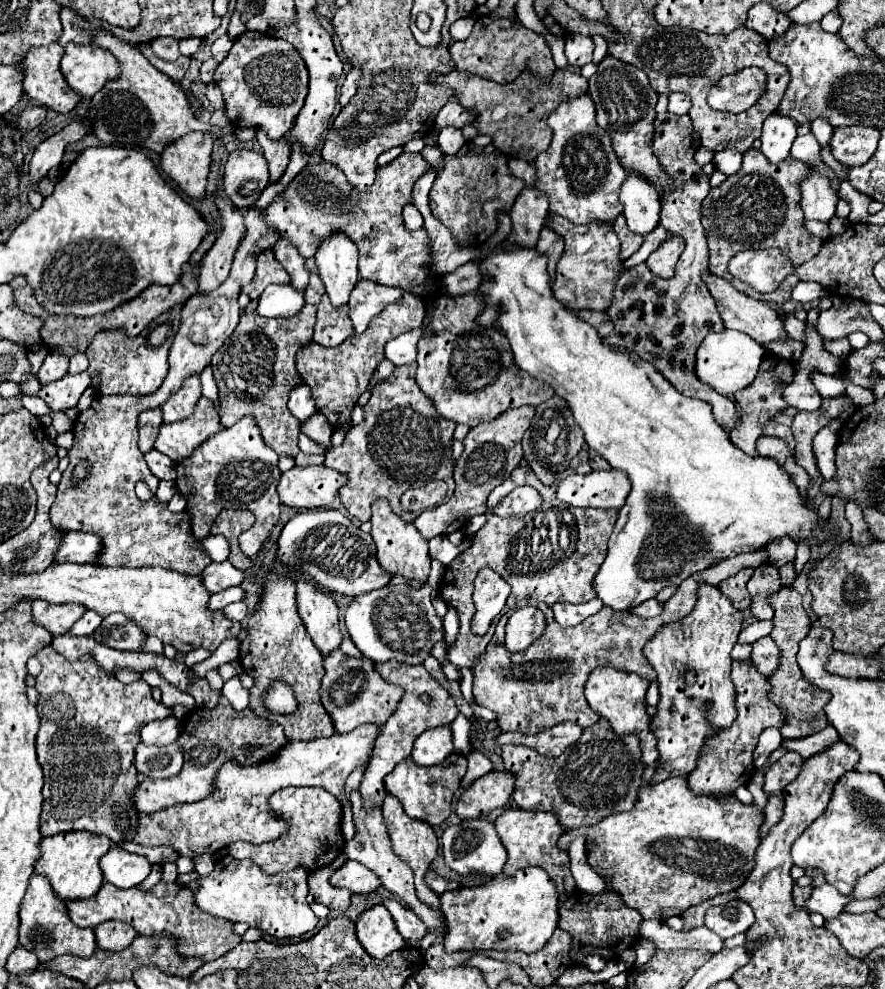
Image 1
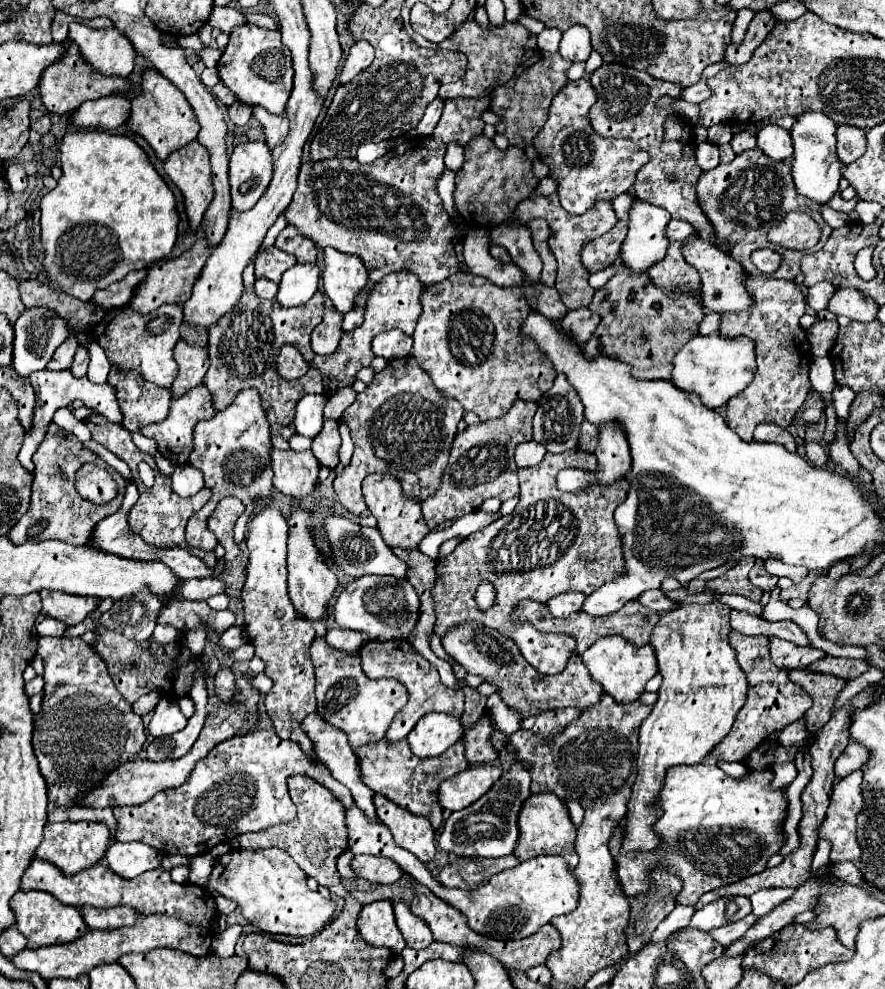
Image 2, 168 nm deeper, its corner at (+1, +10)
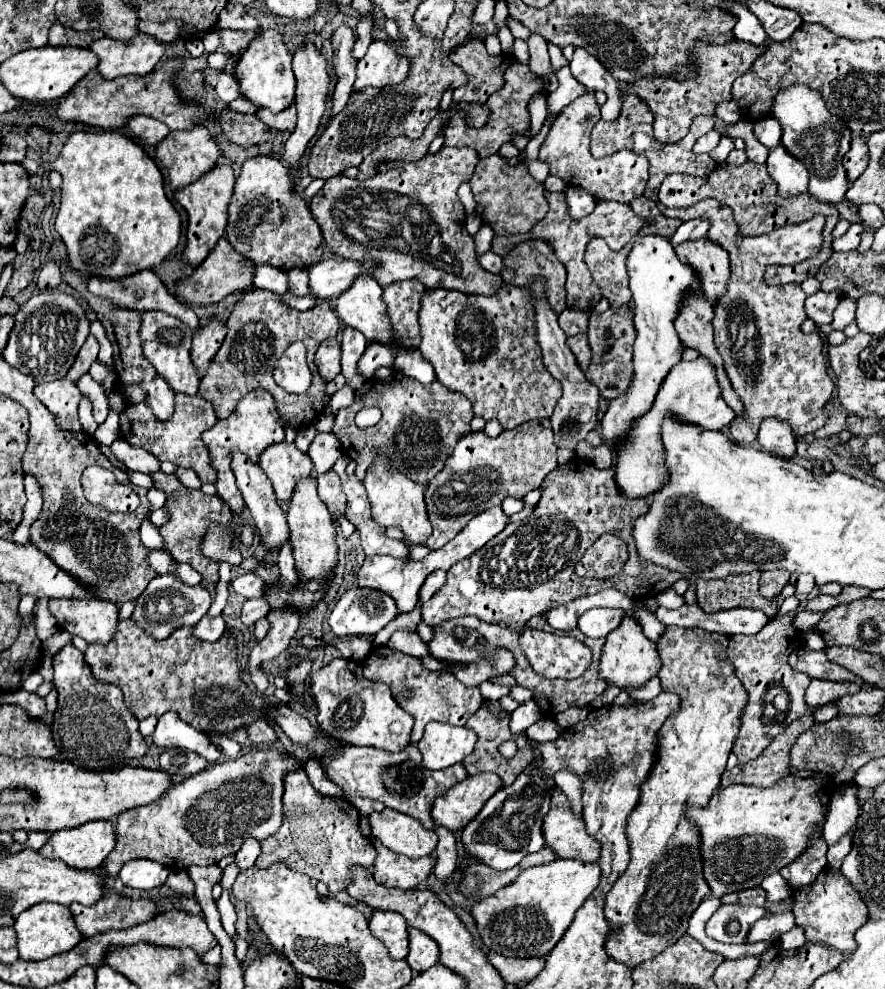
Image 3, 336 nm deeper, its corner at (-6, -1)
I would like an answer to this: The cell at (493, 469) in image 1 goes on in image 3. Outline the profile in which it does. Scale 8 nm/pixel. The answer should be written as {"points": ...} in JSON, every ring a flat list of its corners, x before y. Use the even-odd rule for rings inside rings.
{"points":[[532,420,526,422,524,426,518,426,514,430,502,430,496,438,486,436,484,432,472,432,460,438,456,444,452,456,446,460,446,466,436,478,428,484,426,488,426,506,428,506,428,516,432,522,432,536,426,540,426,546,430,550,442,548,448,540,452,540,468,520,472,520,476,514,480,514,486,508,500,506,504,498,524,498,530,490,538,488,548,472,556,468,556,444,552,438,552,428,550,420]]}

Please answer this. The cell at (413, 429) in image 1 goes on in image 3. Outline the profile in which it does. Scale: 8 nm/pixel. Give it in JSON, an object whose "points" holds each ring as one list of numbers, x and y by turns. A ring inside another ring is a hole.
{"points":[[392,370,386,380,366,380,366,384,356,390,354,402,336,412,332,432,338,436,344,454,358,464,356,478,360,482,372,466,372,460,386,456,396,470,426,486,444,468,444,462,452,454,456,442,464,434,470,434,470,420,472,406,464,394,450,392,438,380,424,386,400,370],[372,406,382,410,380,422,372,428,358,428,354,422,356,412]]}

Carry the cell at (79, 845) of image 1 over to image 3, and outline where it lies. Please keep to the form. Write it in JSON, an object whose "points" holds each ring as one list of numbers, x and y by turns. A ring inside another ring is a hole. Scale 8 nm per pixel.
{"points":[[96,820,78,828,58,830,40,848,40,854,50,860,62,860,76,870,92,870,102,866,114,846,116,834,112,824,108,820]]}

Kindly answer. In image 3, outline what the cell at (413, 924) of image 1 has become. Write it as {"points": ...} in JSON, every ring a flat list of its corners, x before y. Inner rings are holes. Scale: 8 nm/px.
{"points":[[408,928,408,934,410,934,410,954,406,956,406,962,410,964,410,968,414,972,424,972,432,968,440,956,436,940,428,938,428,934,416,928]]}

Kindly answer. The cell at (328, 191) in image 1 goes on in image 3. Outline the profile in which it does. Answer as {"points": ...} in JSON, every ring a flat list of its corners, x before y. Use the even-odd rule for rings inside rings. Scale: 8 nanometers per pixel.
{"points":[[440,148,436,154,426,154,422,160,380,172,374,178,358,180,344,174,326,180,322,190,310,200,312,218,318,222,326,246,334,256,348,260,372,260,376,266,372,278,380,286,388,286,398,280,420,280,426,288,448,288,464,294,484,294,490,296,500,288,502,278,488,274,476,262,474,240,468,238,464,228,464,206,456,196,460,182,470,180,474,166,478,164,478,154,472,148]]}

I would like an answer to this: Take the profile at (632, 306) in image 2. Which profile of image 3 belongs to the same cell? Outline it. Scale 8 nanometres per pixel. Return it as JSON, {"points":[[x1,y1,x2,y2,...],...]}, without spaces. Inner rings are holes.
{"points":[[624,304,620,308,608,308,604,314,596,314,596,312,590,314,588,342,592,348,592,362,586,370,586,378,598,386,600,396,604,400,618,398,632,384,634,338,636,338,636,330,634,330,634,322,632,322,632,304]]}

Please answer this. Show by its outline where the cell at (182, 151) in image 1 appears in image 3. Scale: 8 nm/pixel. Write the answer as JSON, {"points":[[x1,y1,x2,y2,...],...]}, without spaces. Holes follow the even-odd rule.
{"points":[[216,164,214,170,208,170,190,186,176,190,174,198,188,212,188,232,186,232,188,240,186,240,186,248,184,248,184,262,188,262,190,266,198,266,208,256,208,252,214,248,218,238,222,238,226,220,228,220,226,210,228,210,232,190,234,190,234,172,226,164]]}

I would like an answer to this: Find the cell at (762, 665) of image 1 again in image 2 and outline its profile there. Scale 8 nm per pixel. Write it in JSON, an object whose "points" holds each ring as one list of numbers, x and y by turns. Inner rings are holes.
{"points":[[779,637,771,639,771,659,781,669,805,669,807,665,823,659,827,653,813,647,799,647]]}

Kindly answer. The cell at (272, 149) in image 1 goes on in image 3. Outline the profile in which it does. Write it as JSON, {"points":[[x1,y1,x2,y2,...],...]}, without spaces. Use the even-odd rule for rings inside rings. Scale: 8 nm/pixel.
{"points":[[290,106,290,108,284,110,282,114,272,114,270,110,260,108,260,110,256,112,256,116,258,116,262,122,266,122,268,128,272,128,272,130,276,130,276,132,282,132,284,136,292,134,292,130,296,128,296,108,294,108,294,106]]}

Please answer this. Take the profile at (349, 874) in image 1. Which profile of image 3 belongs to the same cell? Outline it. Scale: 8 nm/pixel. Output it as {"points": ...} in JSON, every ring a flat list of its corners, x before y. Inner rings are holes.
{"points":[[378,840,374,842,374,848,378,852,376,862,372,866,372,876,378,884,388,886,388,888,416,888,426,880,430,874,434,860,430,856,412,860,408,856,400,856,386,846,382,846]]}

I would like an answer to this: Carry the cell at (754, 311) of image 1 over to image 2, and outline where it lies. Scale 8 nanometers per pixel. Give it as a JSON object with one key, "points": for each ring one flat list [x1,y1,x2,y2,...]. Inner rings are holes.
{"points":[[687,241,683,247,683,257,689,265,693,265,699,275,701,275,701,299,703,299,703,305,711,311,717,311,717,313,725,313,725,311,743,311,743,309,749,309,751,307,751,299,749,299,749,293,745,291,745,285,743,285,743,267,731,259,725,251,721,251,719,247,711,245,711,243,705,243,705,241]]}

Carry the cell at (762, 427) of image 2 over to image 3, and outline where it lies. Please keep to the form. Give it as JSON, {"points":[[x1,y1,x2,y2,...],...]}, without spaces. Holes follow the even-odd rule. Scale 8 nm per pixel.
{"points":[[766,418,760,424,758,442,772,456,792,458,796,454,796,436,788,428,788,424,778,418]]}

